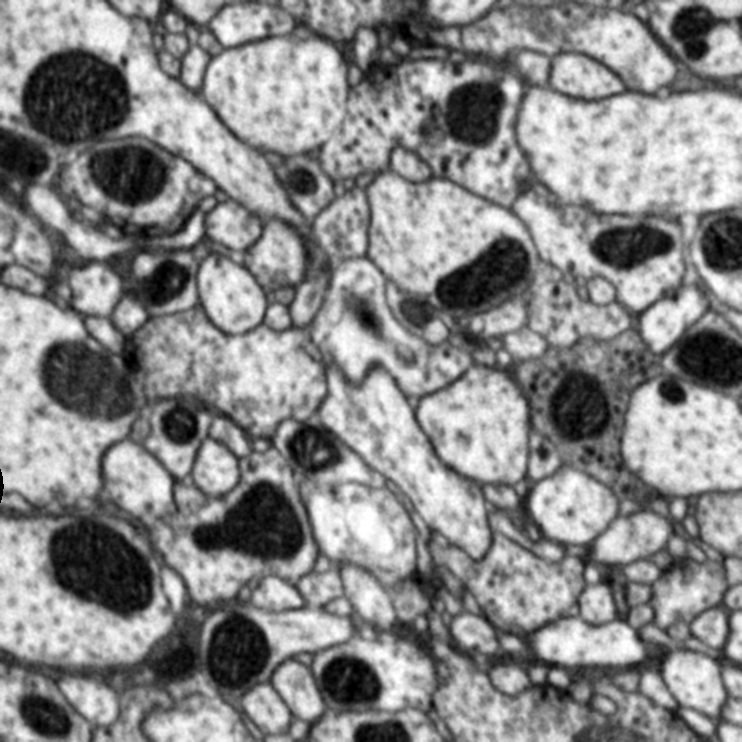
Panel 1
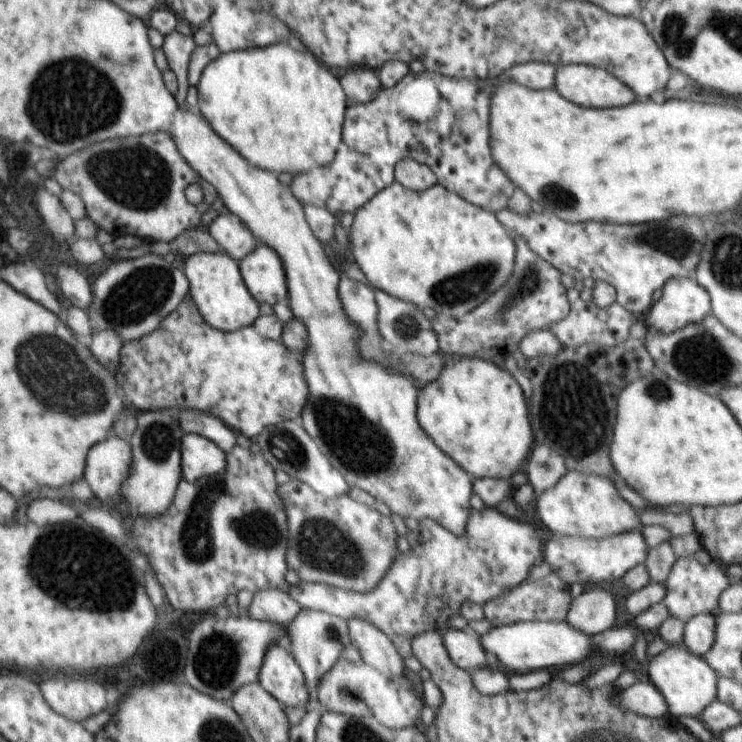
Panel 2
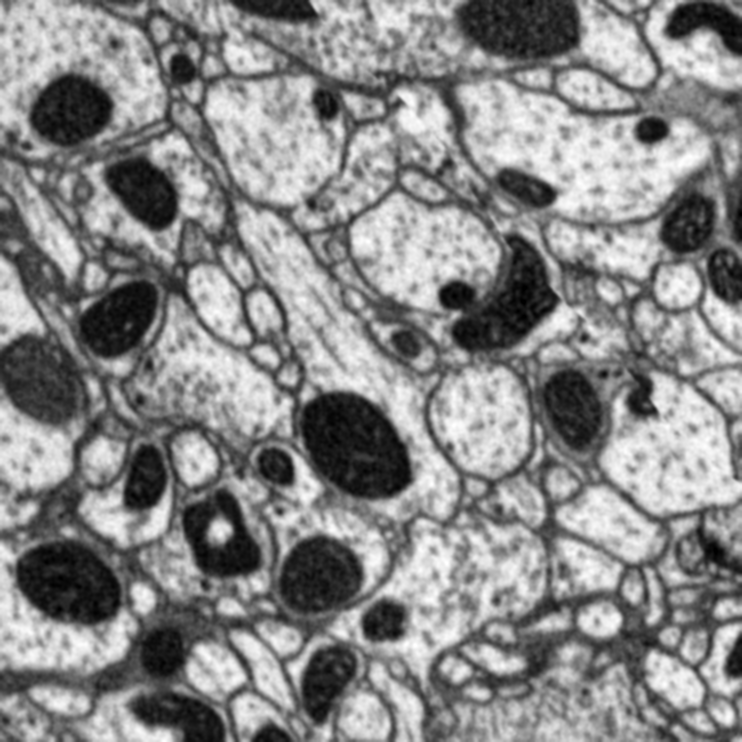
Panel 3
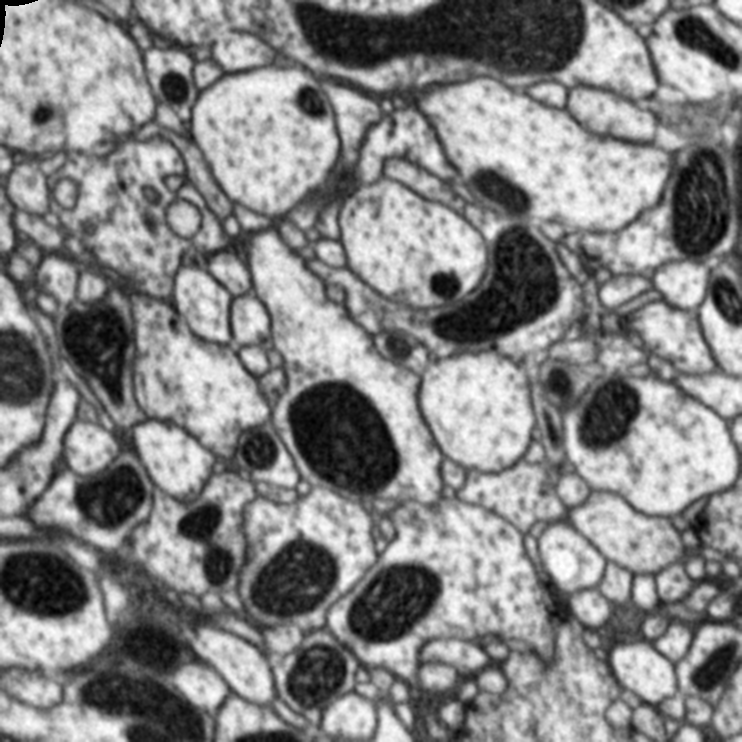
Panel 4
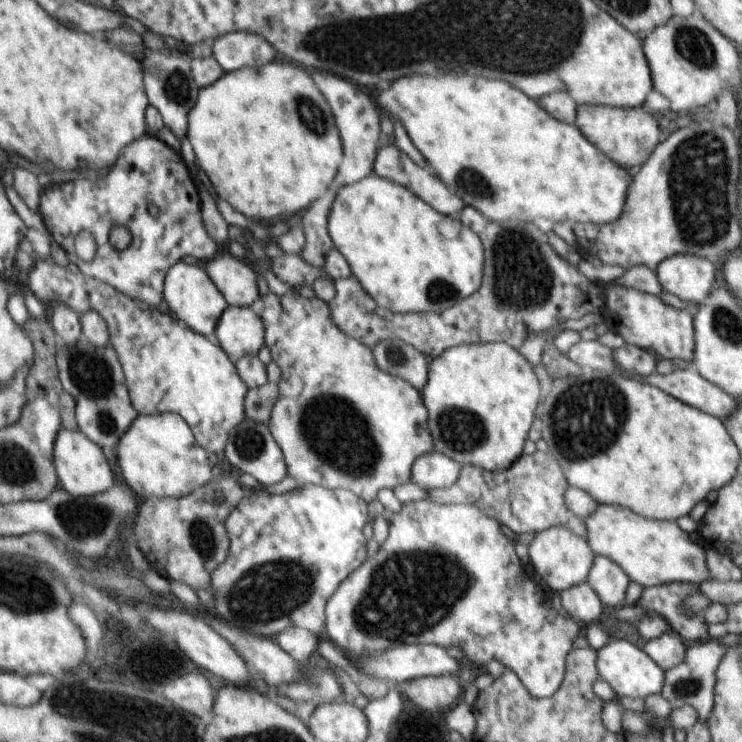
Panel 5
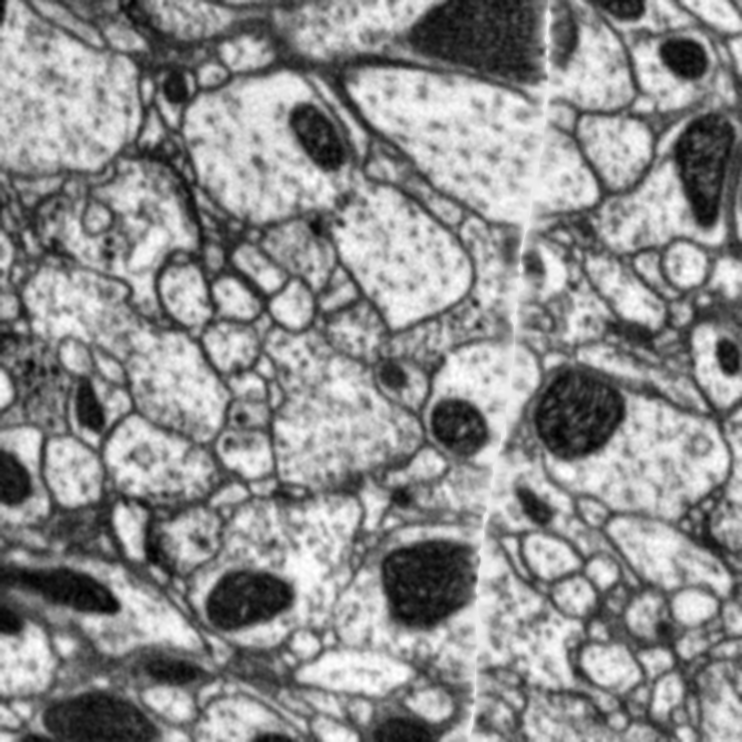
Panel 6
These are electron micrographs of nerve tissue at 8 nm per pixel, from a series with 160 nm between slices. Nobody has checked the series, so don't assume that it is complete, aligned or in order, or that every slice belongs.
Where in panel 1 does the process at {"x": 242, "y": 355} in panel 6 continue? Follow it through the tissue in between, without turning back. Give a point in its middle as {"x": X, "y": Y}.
{"x": 279, "y": 260}

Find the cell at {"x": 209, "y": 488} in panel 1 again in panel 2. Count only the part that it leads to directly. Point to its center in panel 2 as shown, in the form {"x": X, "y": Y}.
{"x": 200, "y": 459}

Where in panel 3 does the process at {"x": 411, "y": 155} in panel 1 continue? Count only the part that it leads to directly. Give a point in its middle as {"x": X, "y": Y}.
{"x": 415, "y": 182}

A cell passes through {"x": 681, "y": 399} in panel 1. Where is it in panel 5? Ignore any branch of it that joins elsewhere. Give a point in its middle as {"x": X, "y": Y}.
{"x": 629, "y": 445}

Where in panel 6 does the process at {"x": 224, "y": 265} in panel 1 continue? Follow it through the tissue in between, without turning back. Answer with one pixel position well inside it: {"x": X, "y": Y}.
{"x": 186, "y": 296}

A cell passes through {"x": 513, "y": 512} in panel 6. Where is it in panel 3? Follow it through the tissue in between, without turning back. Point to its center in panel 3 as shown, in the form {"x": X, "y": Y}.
{"x": 517, "y": 499}

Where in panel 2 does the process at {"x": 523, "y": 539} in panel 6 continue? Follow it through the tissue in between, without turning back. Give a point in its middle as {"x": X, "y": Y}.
{"x": 577, "y": 561}

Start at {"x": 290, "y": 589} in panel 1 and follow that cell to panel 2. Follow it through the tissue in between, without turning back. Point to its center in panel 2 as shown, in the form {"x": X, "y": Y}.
{"x": 274, "y": 606}

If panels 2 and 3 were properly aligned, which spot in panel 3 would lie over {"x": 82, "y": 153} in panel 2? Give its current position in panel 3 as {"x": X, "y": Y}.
{"x": 88, "y": 160}

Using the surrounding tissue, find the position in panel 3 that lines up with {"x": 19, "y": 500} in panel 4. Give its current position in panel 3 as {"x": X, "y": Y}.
{"x": 25, "y": 507}

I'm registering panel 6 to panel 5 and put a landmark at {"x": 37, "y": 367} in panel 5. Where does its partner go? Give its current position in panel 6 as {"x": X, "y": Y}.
{"x": 37, "y": 372}

